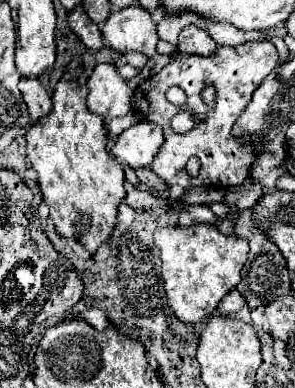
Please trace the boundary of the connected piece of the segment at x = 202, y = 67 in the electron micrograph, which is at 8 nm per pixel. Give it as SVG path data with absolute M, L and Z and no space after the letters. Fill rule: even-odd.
M261 41L261 43L245 43L245 45L239 45L239 47L227 47L227 45L217 45L215 53L213 55L189 55L179 53L169 65L165 65L155 77L147 79L143 83L141 89L135 91L135 109L141 111L141 115L157 125L163 127L165 131L165 145L161 147L161 153L157 153L157 157L153 159L153 165L151 169L163 177L167 181L167 185L181 185L183 189L193 189L193 187L203 187L203 185L213 185L213 187L239 187L243 185L249 177L251 177L251 165L255 163L255 152L260 150L261 147L257 147L254 144L242 143L237 137L231 135L231 127L233 123L237 121L237 117L243 113L243 109L249 105L251 101L251 95L253 91L261 85L261 81L275 69L279 61L279 51L275 49L275 45L271 41ZM211 83L215 87L215 103L213 105L207 105L203 99L201 99L201 91L203 87ZM169 87L181 87L187 95L187 103L185 107L189 111L193 111L201 121L199 125L191 131L191 133L185 133L185 135L179 135L171 129L171 117L175 115L175 107L165 99L165 93ZM191 157L199 157L201 161L201 171L199 171L199 177L191 179L185 171L185 165Z

